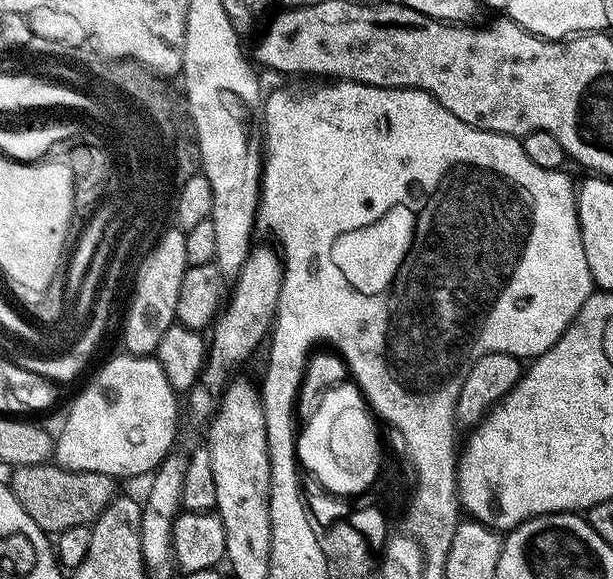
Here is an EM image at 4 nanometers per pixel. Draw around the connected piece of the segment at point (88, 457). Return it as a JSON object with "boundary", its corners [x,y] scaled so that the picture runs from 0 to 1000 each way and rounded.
{"boundary":[[[194,610],[157,649],[150,655],[150,663],[126,686],[117,696],[117,705],[111,710],[111,718],[104,724],[104,732],[98,737],[98,751],[88,758],[88,793],[100,807],[106,807],[111,813],[145,813],[147,817],[166,817],[168,820],[181,820],[191,829],[215,827],[220,820],[240,822],[243,817],[259,807],[261,798],[277,784],[282,777],[281,763],[287,758],[287,689],[290,677],[281,670],[277,658],[271,651],[271,644],[264,644],[264,630],[253,617],[238,613],[212,613],[207,610]]]}

